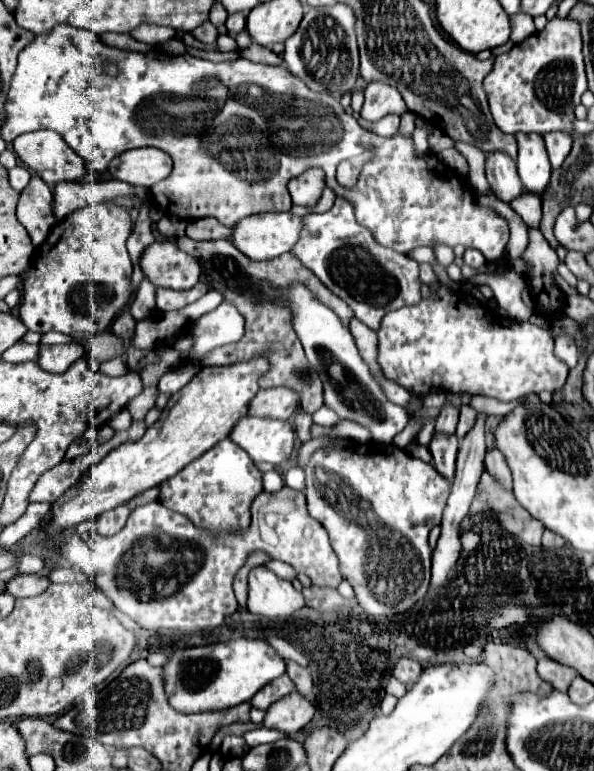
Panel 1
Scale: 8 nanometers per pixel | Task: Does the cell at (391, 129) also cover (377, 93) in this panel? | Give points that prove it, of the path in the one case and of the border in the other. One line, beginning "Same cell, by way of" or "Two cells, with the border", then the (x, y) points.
Two cells, with the border (361, 118), (365, 119), (365, 121), (377, 122), (383, 119), (383, 117), (392, 114), (400, 116)

